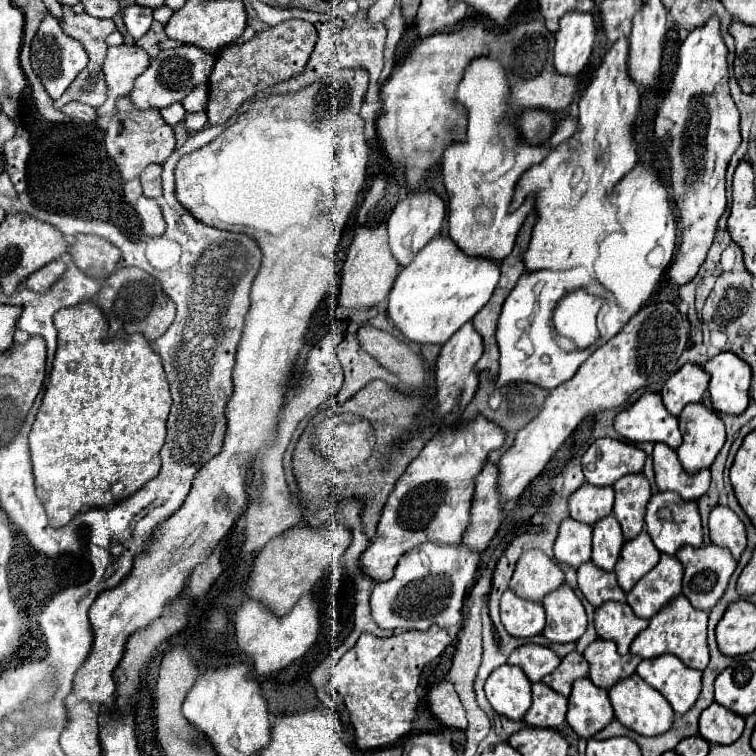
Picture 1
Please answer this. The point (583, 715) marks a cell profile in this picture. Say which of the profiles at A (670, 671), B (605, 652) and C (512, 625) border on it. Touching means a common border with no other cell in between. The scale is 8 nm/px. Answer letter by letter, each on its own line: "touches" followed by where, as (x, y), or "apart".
A: apart
B: touches (597, 685)
C: apart

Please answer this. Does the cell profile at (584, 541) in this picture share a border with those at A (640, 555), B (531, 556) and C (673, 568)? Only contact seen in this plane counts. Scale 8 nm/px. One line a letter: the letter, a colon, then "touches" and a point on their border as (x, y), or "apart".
A: apart
B: touches (558, 562)
C: apart

